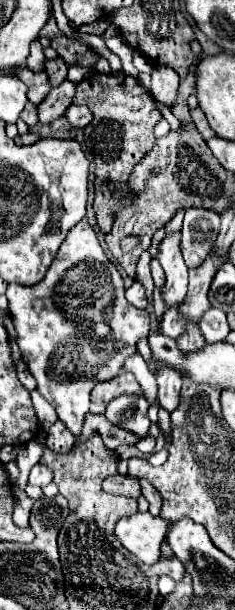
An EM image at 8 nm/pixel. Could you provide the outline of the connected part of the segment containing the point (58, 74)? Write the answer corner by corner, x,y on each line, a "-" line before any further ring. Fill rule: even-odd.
61,58
47,60
45,62
45,72
49,76
49,84
51,86
59,86
67,78
67,66
65,66
65,62

